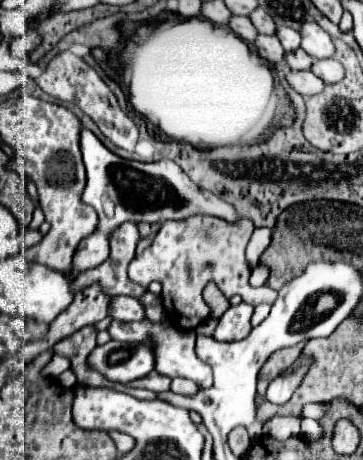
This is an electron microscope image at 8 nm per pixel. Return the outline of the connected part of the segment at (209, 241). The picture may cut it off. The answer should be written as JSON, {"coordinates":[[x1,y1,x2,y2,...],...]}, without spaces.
{"coordinates":[[195,215,183,221,165,221,155,235,151,247,147,247,129,263,128,277,145,289,151,281,159,281,163,285,161,301,169,323,185,331,195,329,209,315,209,307,201,297,203,287,209,281,219,283,221,291,233,291,233,295,241,295,243,301,253,307,259,303,273,305,273,301,277,299,277,291,267,285,257,288,249,285,251,269,245,259,245,249,253,229,255,227,251,219,239,219,235,225,207,215]]}

